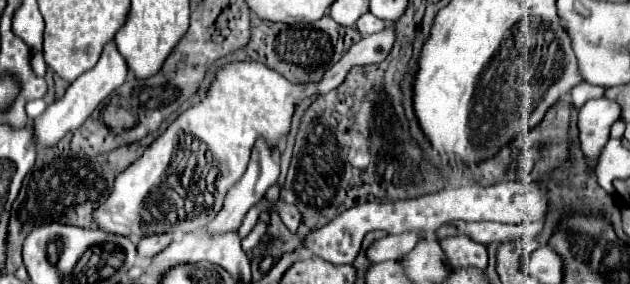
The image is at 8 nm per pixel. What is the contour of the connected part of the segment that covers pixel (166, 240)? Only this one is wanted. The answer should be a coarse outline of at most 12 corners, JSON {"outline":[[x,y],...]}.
{"outline":[[169,233],[143,237],[137,251],[151,259],[171,243]]}

